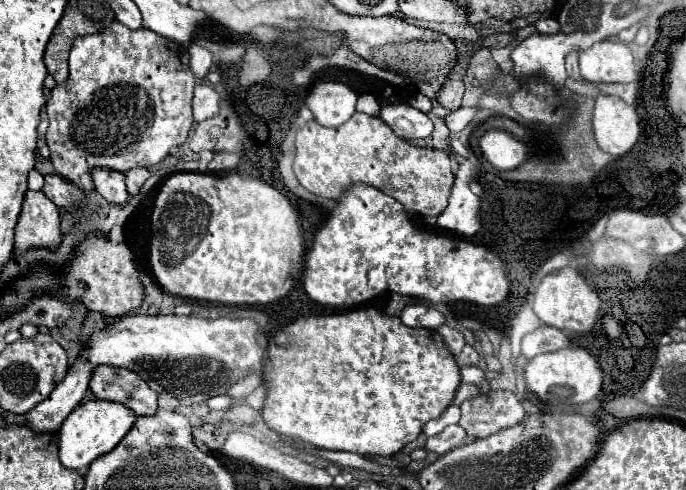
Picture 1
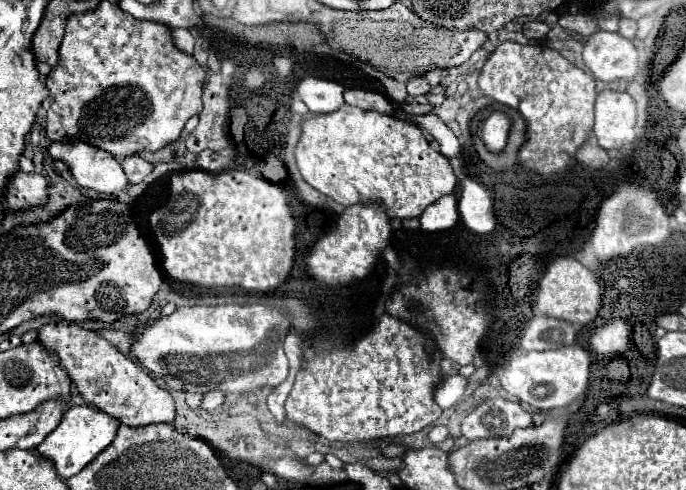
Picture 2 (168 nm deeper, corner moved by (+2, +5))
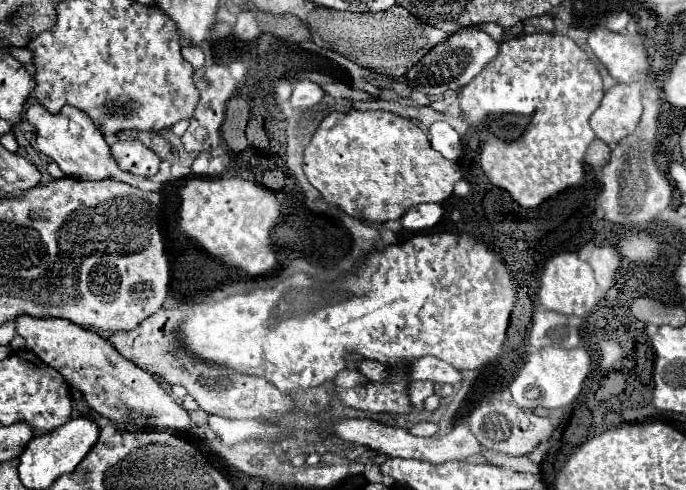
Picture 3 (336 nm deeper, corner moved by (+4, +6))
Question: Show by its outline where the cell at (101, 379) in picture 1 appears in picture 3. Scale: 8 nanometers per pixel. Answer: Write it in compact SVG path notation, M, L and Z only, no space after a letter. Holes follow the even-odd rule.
M21 316L15 324L17 334L25 338L27 348L33 350L47 366L55 368L73 390L81 392L85 404L99 416L119 424L131 424L135 430L171 428L183 432L189 428L191 418L187 410L163 390L155 376L113 350L113 344L95 330L81 328L63 318Z

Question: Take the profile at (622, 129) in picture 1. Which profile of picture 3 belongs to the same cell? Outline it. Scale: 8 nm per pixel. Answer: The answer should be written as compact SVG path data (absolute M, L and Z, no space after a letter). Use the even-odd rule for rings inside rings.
M617 84L605 92L601 106L593 112L591 128L599 140L615 146L635 132L641 112L641 86Z

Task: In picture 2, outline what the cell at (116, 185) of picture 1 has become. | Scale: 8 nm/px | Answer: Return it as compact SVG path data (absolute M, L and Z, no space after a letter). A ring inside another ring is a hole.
M79 139L53 141L53 143L49 145L47 153L53 157L53 159L61 159L61 161L69 167L73 179L77 181L77 185L79 185L81 189L93 189L93 191L103 193L103 195L117 195L119 191L123 191L123 189L129 185L127 175L125 175L121 163L119 163L111 153L99 151L97 147L91 147L89 143L83 143L83 141L79 141Z

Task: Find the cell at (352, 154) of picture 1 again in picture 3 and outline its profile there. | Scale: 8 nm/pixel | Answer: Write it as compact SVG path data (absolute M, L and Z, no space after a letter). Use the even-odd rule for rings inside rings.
M349 110L325 116L305 148L303 170L307 180L329 204L339 206L349 216L367 222L399 220L411 206L423 202L443 202L451 196L455 182L461 180L459 166L437 154L417 124L393 112L381 110Z

